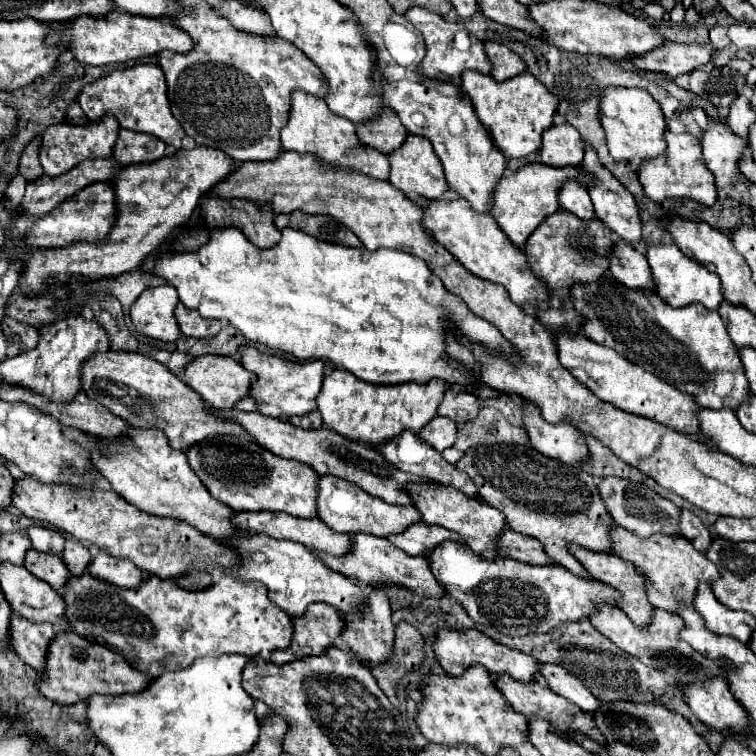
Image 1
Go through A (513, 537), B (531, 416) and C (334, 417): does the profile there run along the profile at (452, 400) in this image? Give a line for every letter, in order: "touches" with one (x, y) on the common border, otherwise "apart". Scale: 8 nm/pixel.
A: apart
B: apart
C: touches (441, 400)

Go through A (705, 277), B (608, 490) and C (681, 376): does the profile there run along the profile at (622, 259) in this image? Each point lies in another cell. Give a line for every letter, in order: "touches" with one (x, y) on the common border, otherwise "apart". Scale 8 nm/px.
A: touches (651, 272)
B: apart
C: touches (631, 288)

